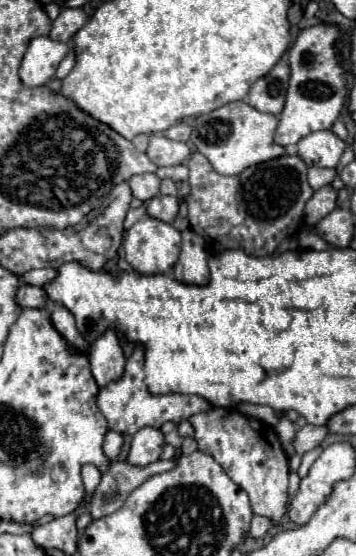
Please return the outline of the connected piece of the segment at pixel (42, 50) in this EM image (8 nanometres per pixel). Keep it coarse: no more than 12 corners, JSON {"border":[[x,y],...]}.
{"border":[[49,36],[31,40],[19,76],[25,86],[47,84],[69,46]]}

